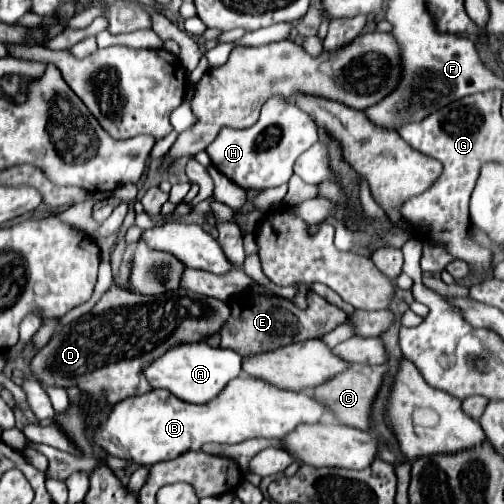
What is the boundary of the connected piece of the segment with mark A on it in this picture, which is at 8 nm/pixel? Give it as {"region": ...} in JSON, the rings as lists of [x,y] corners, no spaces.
{"region":[[[186,342],[162,354],[162,358],[154,360],[152,366],[146,366],[146,380],[150,382],[152,388],[168,390],[184,402],[202,404],[218,396],[218,392],[240,372],[242,372],[242,356],[236,354],[234,350],[214,348],[204,342],[194,342],[194,344]]]}

